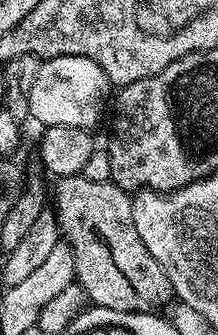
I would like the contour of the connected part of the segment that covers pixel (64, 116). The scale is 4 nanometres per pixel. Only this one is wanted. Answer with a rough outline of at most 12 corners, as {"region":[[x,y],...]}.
{"region":[[85,56],[40,65],[29,117],[95,129],[108,76]]}

